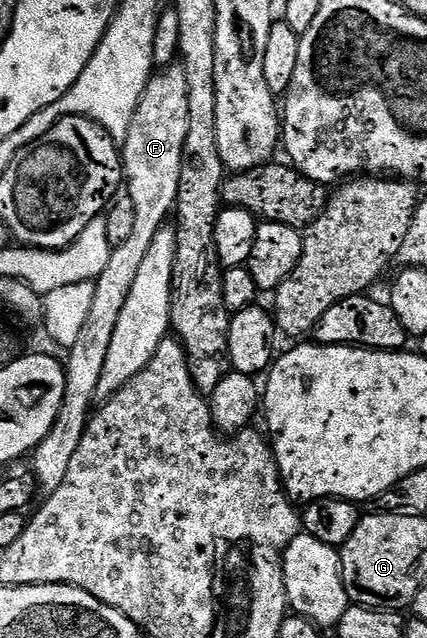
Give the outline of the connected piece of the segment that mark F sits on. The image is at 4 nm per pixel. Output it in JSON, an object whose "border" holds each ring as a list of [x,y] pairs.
{"border":[[[170,66],[154,71],[141,95],[139,106],[131,118],[127,138],[120,145],[123,180],[127,194],[135,202],[135,227],[127,242],[123,242],[109,253],[107,266],[95,283],[95,298],[91,310],[76,335],[74,345],[67,349],[63,367],[65,389],[59,414],[51,430],[31,453],[32,475],[46,493],[54,492],[67,478],[67,466],[71,457],[79,450],[79,442],[89,425],[89,417],[95,408],[99,378],[103,378],[103,366],[107,363],[107,350],[115,335],[119,314],[131,294],[131,285],[139,274],[139,265],[151,247],[151,241],[159,230],[166,227],[168,218],[177,207],[179,194],[179,166],[183,162],[183,142],[187,139],[187,74],[180,66]]]}

